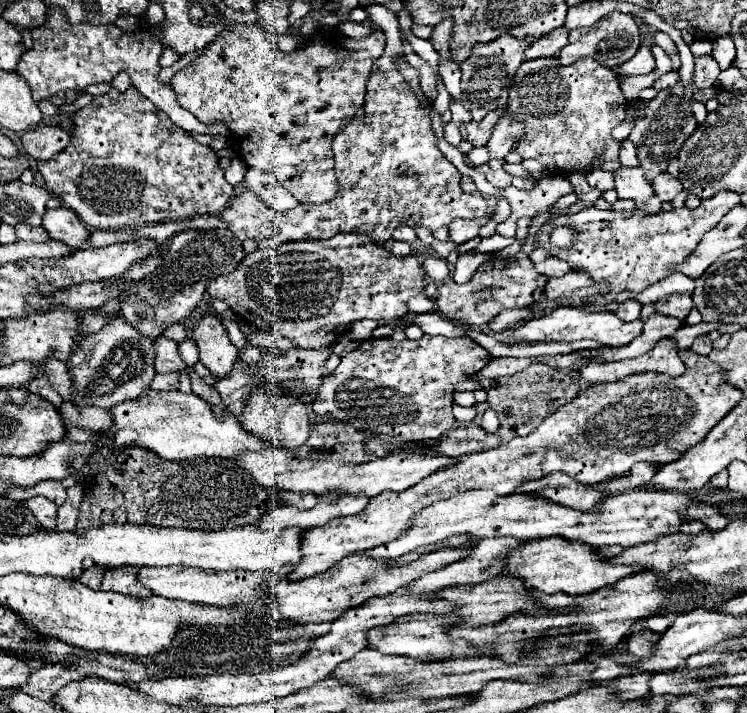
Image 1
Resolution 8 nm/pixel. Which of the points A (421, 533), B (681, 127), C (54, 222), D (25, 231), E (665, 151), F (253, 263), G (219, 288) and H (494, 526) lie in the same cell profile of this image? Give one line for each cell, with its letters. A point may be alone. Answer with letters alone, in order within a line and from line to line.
A H
B E
C
D
F G

